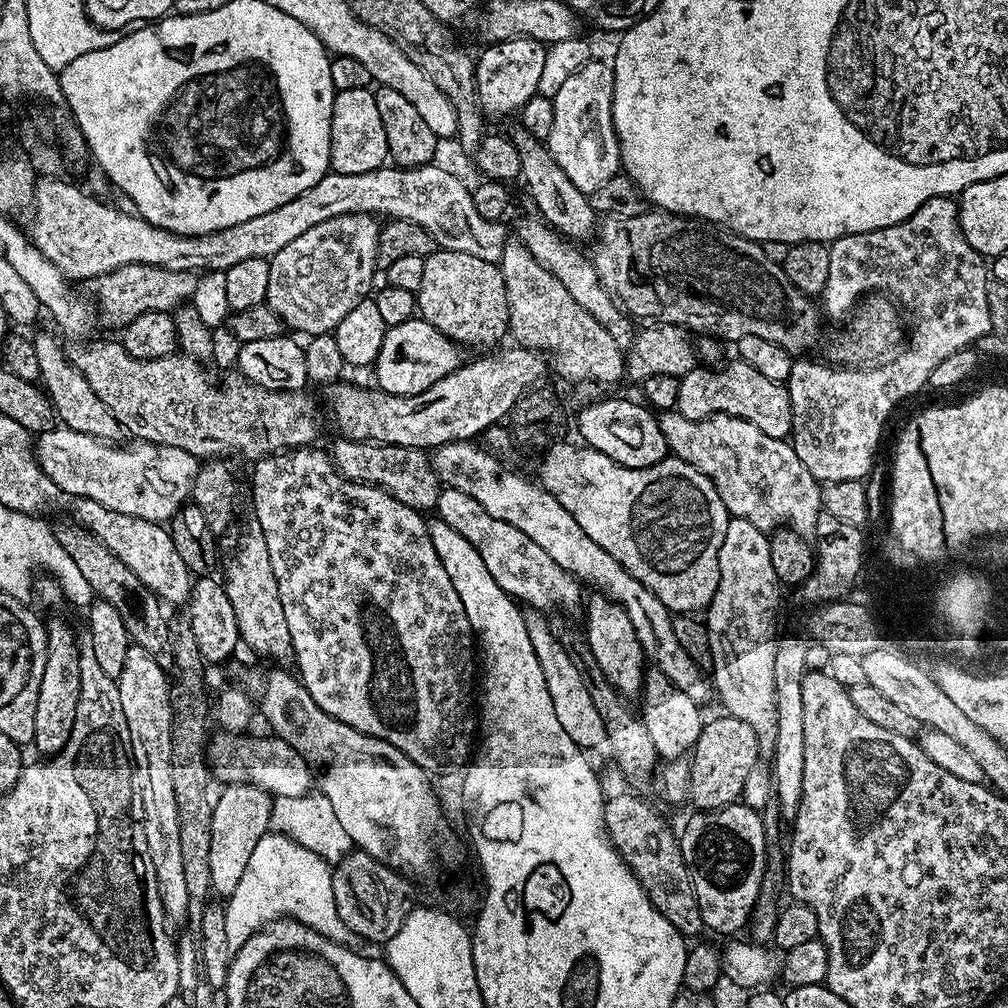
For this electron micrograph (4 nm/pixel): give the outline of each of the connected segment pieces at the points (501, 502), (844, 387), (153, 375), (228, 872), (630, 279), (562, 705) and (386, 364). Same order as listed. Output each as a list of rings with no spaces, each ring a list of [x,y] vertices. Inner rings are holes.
[[[457,440],[454,444],[444,444],[435,449],[430,459],[441,485],[460,490],[472,498],[482,510],[486,510],[486,514],[490,514],[490,518],[510,522],[514,530],[522,530],[526,538],[542,546],[542,550],[546,550],[546,554],[550,554],[550,558],[554,558],[562,569],[581,583],[598,587],[595,589],[623,606],[634,625],[645,659],[669,678],[672,685],[689,695],[695,704],[706,706],[713,700],[713,685],[679,645],[673,630],[673,615],[665,604],[648,587],[638,582],[616,558],[598,546],[575,522],[574,516],[562,506],[562,502],[554,498],[554,494],[547,492],[539,483],[531,484],[526,477],[507,468],[496,456],[499,455],[479,443]]]
[[[951,196],[930,198],[918,206],[910,218],[894,226],[862,234],[846,234],[831,241],[830,274],[822,293],[823,315],[827,319],[829,316],[832,320],[843,321],[866,294],[887,294],[905,313],[908,311],[912,315],[912,337],[908,345],[906,340],[891,358],[863,370],[841,370],[828,362],[819,364],[816,360],[804,360],[808,358],[793,359],[790,378],[786,381],[792,411],[790,443],[798,458],[802,458],[802,466],[806,466],[816,480],[833,484],[867,477],[876,447],[880,444],[880,435],[884,432],[884,419],[895,410],[896,404],[914,395],[920,387],[923,389],[934,366],[938,366],[942,358],[950,358],[950,354],[975,345],[993,331],[988,305],[989,283],[989,265],[985,257],[979,256],[970,242],[966,242],[960,229],[960,210]]]
[[[119,339],[112,340],[92,340],[87,342],[72,342],[68,344],[66,353],[68,361],[80,371],[82,378],[86,378],[86,382],[90,382],[90,390],[94,390],[94,394],[98,394],[98,398],[102,398],[102,402],[106,405],[106,410],[110,410],[110,414],[114,414],[114,418],[119,422],[121,429],[125,433],[128,432],[137,441],[146,444],[159,444],[165,448],[177,448],[178,450],[186,450],[190,455],[197,458],[228,458],[228,455],[233,452],[236,456],[245,456],[249,462],[255,462],[263,458],[263,456],[272,456],[276,452],[287,452],[293,448],[306,448],[313,443],[312,440],[320,432],[320,416],[322,420],[322,412],[316,404],[307,396],[307,391],[299,392],[267,392],[262,386],[258,386],[254,382],[250,382],[245,376],[241,376],[239,371],[232,370],[232,373],[219,384],[210,373],[207,372],[207,367],[202,366],[201,361],[196,360],[193,356],[183,354],[173,354],[171,356],[163,356],[162,358],[154,358],[153,360],[139,360],[130,354],[126,354],[123,344]]]
[[[229,784],[223,791],[212,805],[209,866],[211,891],[227,898],[237,889],[258,840],[270,832],[273,797],[253,784]]]
[[[648,210],[638,217],[619,217],[608,218],[608,220],[599,225],[598,235],[591,245],[590,259],[602,286],[607,290],[610,298],[621,308],[624,315],[633,321],[650,324],[673,324],[679,328],[687,328],[689,333],[704,332],[705,337],[715,338],[721,342],[735,342],[746,338],[746,334],[754,334],[757,338],[766,338],[766,342],[774,342],[782,346],[786,351],[793,354],[804,354],[807,348],[812,348],[816,344],[816,339],[820,336],[820,320],[822,321],[822,312],[818,307],[817,301],[811,296],[805,296],[786,278],[783,267],[768,261],[763,253],[763,246],[760,242],[748,240],[745,236],[740,236],[736,232],[729,232],[727,228],[719,227],[715,224],[709,224],[707,220],[698,220],[690,216],[678,216],[675,212],[665,212],[663,210]]]
[[[540,610],[524,612],[526,634],[530,634],[530,646],[534,646],[534,654],[538,654],[538,666],[542,666],[542,678],[546,678],[546,690],[550,690],[550,702],[554,702],[554,715],[566,734],[579,748],[591,750],[605,743],[602,718],[598,718],[598,709],[586,690],[586,682],[582,682],[582,674],[578,666],[564,649],[564,640],[552,633],[552,628],[544,618],[545,613]]]
[[[413,318],[385,331],[379,358],[374,365],[375,383],[386,393],[409,396],[429,389],[462,363],[461,347],[430,326],[423,318]]]

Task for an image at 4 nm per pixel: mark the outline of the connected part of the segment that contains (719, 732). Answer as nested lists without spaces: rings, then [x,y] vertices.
[[[727,714],[705,721],[689,761],[688,800],[693,809],[710,812],[737,803],[749,773],[760,762],[761,754],[757,735],[747,722]]]

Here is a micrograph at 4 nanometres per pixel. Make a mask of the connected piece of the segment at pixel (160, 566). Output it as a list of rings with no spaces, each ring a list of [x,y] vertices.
[[[76,498],[71,504],[72,512],[76,515],[73,517],[88,531],[93,532],[97,539],[106,545],[165,605],[180,606],[187,601],[188,594],[192,590],[192,580],[188,567],[184,565],[182,558],[178,558],[178,550],[174,550],[172,533],[167,527],[150,520],[106,510],[93,500]]]

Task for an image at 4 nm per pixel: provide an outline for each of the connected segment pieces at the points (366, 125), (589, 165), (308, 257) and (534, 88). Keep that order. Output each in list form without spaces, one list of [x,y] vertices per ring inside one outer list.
[[[333,55],[331,61],[330,78],[339,90],[334,98],[330,122],[331,171],[338,174],[366,174],[375,168],[383,168],[389,159],[386,130],[382,126],[382,117],[378,115],[375,91],[371,87],[364,88],[373,83],[370,70],[349,56]]]
[[[591,58],[576,73],[563,83],[555,97],[552,98],[554,106],[554,127],[550,129],[546,145],[554,160],[562,168],[562,174],[574,182],[579,192],[589,194],[597,190],[610,177],[621,171],[620,143],[614,130],[612,121],[612,99],[614,98],[614,74],[611,63]]]
[[[355,212],[330,218],[326,222],[318,222],[318,226],[310,226],[306,234],[294,238],[290,246],[282,246],[282,250],[278,250],[278,254],[274,254],[268,260],[270,286],[266,303],[274,310],[274,314],[278,314],[285,329],[293,328],[288,329],[293,333],[305,332],[305,337],[308,338],[320,336],[323,332],[335,333],[338,322],[342,322],[342,318],[350,314],[350,310],[359,300],[369,295],[373,287],[372,275],[375,274],[376,268],[378,269],[381,225],[376,224],[376,220],[375,215]]]
[[[514,37],[512,40],[489,43],[485,52],[475,57],[476,89],[480,108],[485,117],[500,120],[503,116],[515,117],[520,107],[538,93],[538,78],[545,64],[547,47],[530,37]]]

